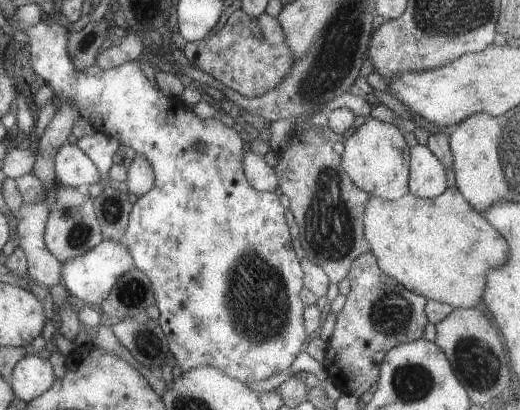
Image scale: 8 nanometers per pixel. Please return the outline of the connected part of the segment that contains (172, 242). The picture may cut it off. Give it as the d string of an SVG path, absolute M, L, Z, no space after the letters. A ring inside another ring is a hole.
M48 16L48 20L42 20L36 26L28 26L26 34L30 36L30 48L32 48L33 69L38 79L42 83L47 83L54 88L57 98L62 102L72 104L80 114L84 122L90 122L97 131L102 134L115 138L124 146L130 146L134 152L142 154L152 165L154 172L154 182L152 188L139 196L129 212L129 226L126 227L125 235L122 242L126 248L130 248L130 256L133 257L134 267L148 280L154 292L155 305L159 310L159 316L156 320L160 325L165 336L170 336L170 354L173 364L176 364L181 372L186 372L196 366L212 366L218 368L220 372L225 372L226 376L234 377L242 381L245 385L250 382L261 380L266 384L274 381L274 375L286 376L288 366L296 358L300 350L305 350L306 331L302 326L302 302L299 297L300 289L303 287L303 272L300 270L298 258L294 256L294 249L291 245L291 236L289 228L284 222L284 208L278 204L278 196L272 192L260 192L251 186L248 178L245 176L242 168L242 142L240 136L232 130L232 127L220 122L218 115L203 119L198 118L194 112L186 110L180 98L172 98L162 94L160 89L154 88L150 80L146 78L140 65L136 60L123 62L122 64L110 69L102 69L94 65L90 68L78 68L76 62L70 58L68 27L62 27L56 24ZM202 147L202 151L197 149Z

